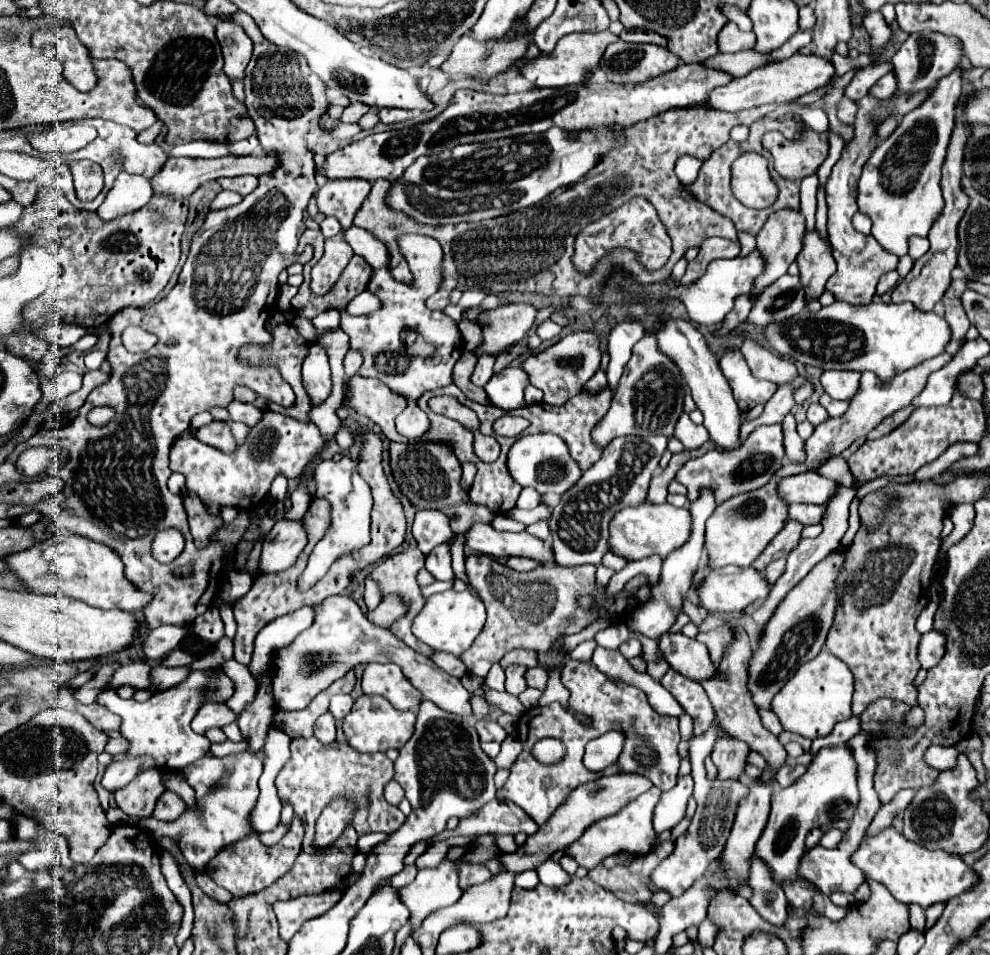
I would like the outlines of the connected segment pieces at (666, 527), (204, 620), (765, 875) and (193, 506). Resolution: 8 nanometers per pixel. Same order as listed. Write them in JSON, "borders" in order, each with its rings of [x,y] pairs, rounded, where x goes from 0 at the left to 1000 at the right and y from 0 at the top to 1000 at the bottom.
{"borders":[[[[652,525],[645,531],[633,531],[619,541],[615,571],[617,571],[617,577],[621,577],[623,581],[629,581],[635,587],[649,585],[656,581],[666,581],[672,585],[678,577],[694,569],[696,560],[698,560],[698,537],[692,531],[684,533],[676,527],[658,529]]],[[[209,638],[209,642],[201,644],[195,650],[195,661],[197,661],[197,665],[201,665],[203,669],[209,669],[211,673],[219,673],[227,665],[221,640],[219,638]]],[[[763,895],[757,899],[757,916],[753,925],[761,933],[757,941],[761,952],[767,954],[773,964],[789,969],[795,962],[793,935],[789,927],[783,927],[783,923],[779,920],[779,910],[775,910],[775,906],[771,906],[771,902],[767,902],[767,897]]],[[[187,516],[187,518],[185,518],[185,529],[187,529],[189,541],[191,541],[191,552],[193,552],[197,571],[199,571],[201,575],[209,573],[209,571],[213,569],[213,562],[215,562],[215,560],[223,554],[223,550],[225,550],[223,541],[211,539],[209,533],[205,531],[203,523],[201,523],[197,516]]]]}

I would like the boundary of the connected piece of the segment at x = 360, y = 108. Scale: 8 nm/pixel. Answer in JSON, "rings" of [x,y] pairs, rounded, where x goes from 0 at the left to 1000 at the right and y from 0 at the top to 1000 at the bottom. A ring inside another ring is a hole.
{"rings":[[[355,108],[346,114],[344,120],[344,129],[361,129],[369,118],[373,116],[373,112],[369,112],[367,108]]]}

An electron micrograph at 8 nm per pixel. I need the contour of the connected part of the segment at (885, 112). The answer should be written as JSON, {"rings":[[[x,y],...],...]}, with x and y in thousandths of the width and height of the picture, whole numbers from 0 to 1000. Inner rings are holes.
{"rings":[[[938,95],[924,97],[924,99],[910,99],[910,102],[904,102],[900,106],[886,106],[886,104],[876,99],[866,108],[868,118],[866,118],[866,127],[864,127],[864,143],[862,143],[862,148],[858,148],[854,152],[854,156],[849,160],[849,166],[843,171],[843,175],[839,179],[839,185],[837,185],[835,194],[833,194],[833,198],[835,198],[835,215],[837,215],[835,242],[837,242],[837,252],[839,252],[839,259],[841,259],[841,269],[843,269],[843,275],[845,275],[843,288],[835,294],[835,305],[839,305],[845,315],[856,315],[860,319],[876,319],[876,317],[880,317],[888,290],[892,286],[896,286],[896,284],[904,284],[904,280],[906,280],[906,269],[896,265],[884,252],[884,248],[872,246],[872,244],[862,240],[860,229],[866,223],[864,194],[868,190],[868,181],[870,181],[874,169],[878,166],[880,158],[886,154],[882,123],[888,123],[888,127],[892,127],[898,120],[914,120],[920,114],[924,114],[926,110],[930,110],[936,104],[936,99],[938,99]]]}

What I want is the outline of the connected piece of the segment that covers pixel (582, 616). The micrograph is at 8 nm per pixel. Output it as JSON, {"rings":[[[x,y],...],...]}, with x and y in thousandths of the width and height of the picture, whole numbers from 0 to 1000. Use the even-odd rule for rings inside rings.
{"rings":[[[476,581],[472,583],[472,604],[494,642],[492,654],[486,661],[486,665],[464,688],[470,694],[472,703],[482,709],[490,709],[496,696],[516,680],[528,677],[528,680],[538,680],[542,684],[551,684],[559,677],[559,673],[565,667],[585,663],[587,659],[605,648],[627,652],[635,646],[635,642],[641,636],[658,627],[658,615],[654,613],[641,619],[633,619],[633,623],[631,619],[627,619],[615,625],[613,615],[603,613],[599,592],[587,592],[587,594],[561,592],[561,594],[542,594],[534,600],[522,600],[518,596],[504,592],[500,585],[492,581]],[[585,625],[599,625],[597,636],[593,638],[587,636],[583,631]],[[599,636],[603,636],[603,644],[599,644]]]}

